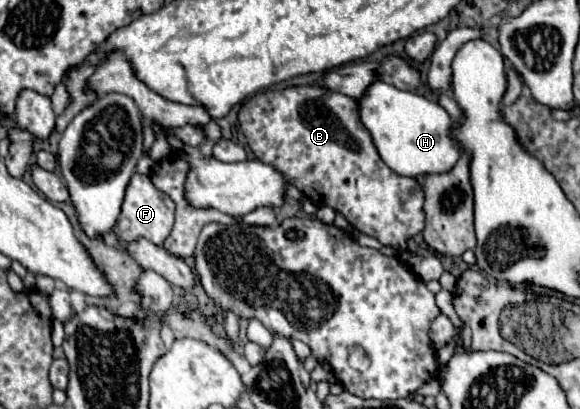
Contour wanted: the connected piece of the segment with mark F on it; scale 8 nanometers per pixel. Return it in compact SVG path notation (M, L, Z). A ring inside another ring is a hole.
M134 173L128 187L126 187L126 197L122 203L122 213L116 221L118 225L112 227L112 231L116 233L116 237L124 243L134 243L134 239L150 239L150 243L162 247L162 243L166 241L166 235L170 235L172 227L174 227L174 201L158 191L148 175L140 175Z

